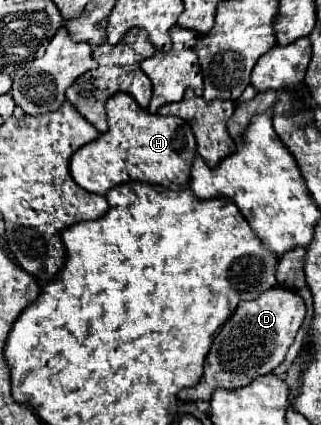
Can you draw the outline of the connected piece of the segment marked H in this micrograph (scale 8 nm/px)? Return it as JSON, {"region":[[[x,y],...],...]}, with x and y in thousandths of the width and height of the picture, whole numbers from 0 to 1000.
{"region":[[[364,216],[333,235],[333,282],[340,306],[252,344],[221,372],[215,400],[252,442],[315,461],[389,428],[495,433],[526,447],[589,442],[589,400],[614,362],[614,339],[583,287],[551,273],[470,268],[389,216]]]}

